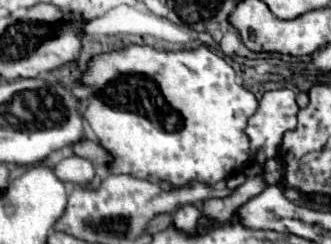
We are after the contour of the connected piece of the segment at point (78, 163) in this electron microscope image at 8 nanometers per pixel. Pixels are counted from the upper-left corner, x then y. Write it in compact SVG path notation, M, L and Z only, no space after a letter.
M72 156L72 158L64 158L54 166L54 174L62 180L62 182L74 182L74 184L88 184L94 178L94 166L90 160L80 158L80 156Z

